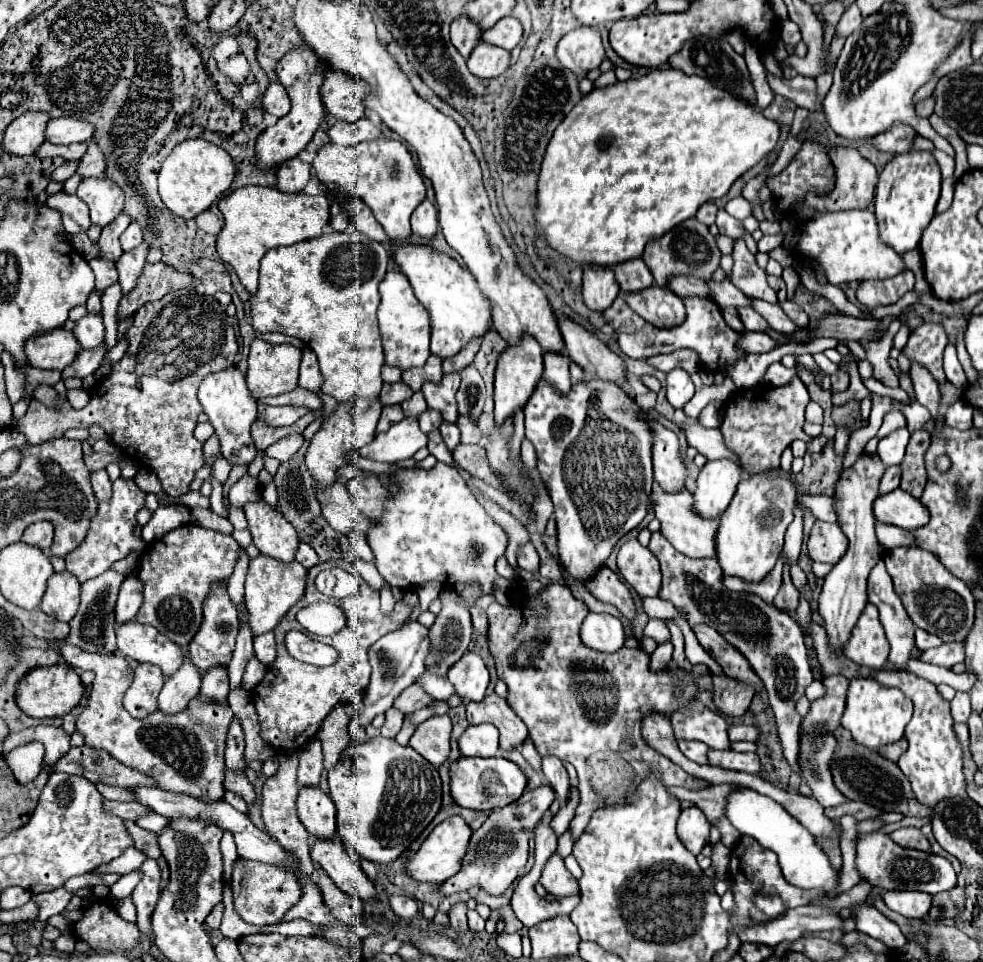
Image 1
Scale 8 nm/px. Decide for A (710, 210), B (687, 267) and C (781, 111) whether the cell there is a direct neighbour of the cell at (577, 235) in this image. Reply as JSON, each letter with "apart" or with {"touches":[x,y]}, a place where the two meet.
{"A":{"touches":[701,205]},"B":{"touches":[665,233]},"C":{"touches":[770,118]}}

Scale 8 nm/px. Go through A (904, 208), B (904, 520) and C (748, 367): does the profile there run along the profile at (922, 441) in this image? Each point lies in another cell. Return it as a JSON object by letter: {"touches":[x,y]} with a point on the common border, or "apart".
{"A":"apart","B":{"touches":[909,493]},"C":"apart"}

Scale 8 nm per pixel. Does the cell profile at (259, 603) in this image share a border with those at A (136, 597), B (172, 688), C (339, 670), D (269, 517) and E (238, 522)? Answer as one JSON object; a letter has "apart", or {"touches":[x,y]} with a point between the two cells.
{"A":"apart","B":"apart","C":{"touches":[295,603]},"D":{"touches":[276,558]},"E":"apart"}

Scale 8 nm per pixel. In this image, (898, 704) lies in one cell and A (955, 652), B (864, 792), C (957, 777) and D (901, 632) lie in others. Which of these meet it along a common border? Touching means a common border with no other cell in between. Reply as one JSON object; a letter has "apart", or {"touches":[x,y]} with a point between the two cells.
{"A":"apart","B":{"touches":[865,745]},"C":{"touches":[901,692]},"D":"apart"}

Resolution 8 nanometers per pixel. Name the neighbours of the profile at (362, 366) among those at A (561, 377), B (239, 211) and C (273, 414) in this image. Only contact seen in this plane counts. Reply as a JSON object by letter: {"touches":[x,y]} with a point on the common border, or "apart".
{"A":"apart","B":{"touches":[277,247]},"C":"apart"}

